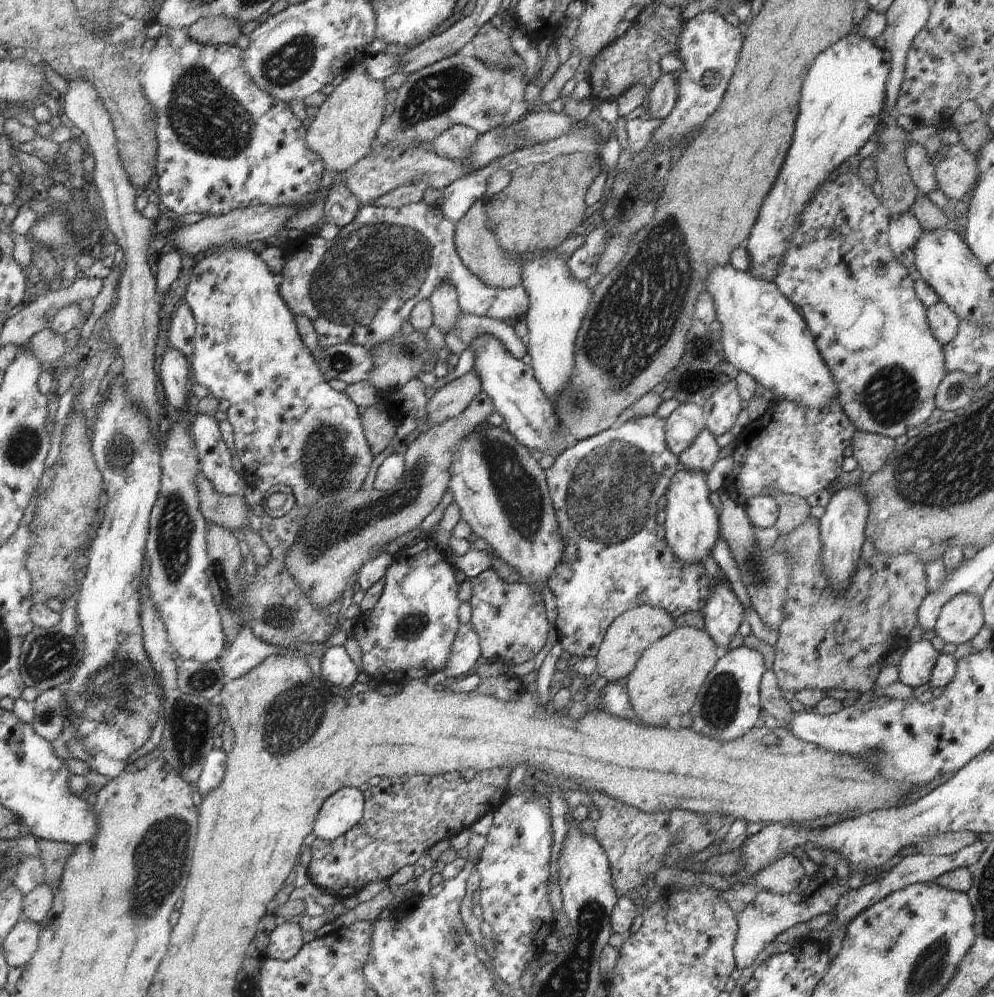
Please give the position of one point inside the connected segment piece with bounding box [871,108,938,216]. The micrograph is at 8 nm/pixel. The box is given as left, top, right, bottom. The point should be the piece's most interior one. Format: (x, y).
(899, 192)

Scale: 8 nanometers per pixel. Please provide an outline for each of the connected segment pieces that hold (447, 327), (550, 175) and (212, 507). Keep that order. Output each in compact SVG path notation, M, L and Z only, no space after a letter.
M442 283L428 299L433 310L433 324L444 334L455 329L461 308L457 301L456 289L449 284Z
M575 152L560 155L547 163L533 164L511 171L508 186L489 199L485 199L485 216L492 236L506 252L523 255L536 252L550 252L559 247L568 237L581 230L587 222L585 194L600 174L600 154Z
M199 472L196 477L200 510L208 523L221 526L232 534L238 528L250 525L250 511L243 494L230 495L219 493L212 483Z

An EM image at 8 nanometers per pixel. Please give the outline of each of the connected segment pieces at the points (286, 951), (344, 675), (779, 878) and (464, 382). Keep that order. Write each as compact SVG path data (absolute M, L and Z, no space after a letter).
M286 921L278 925L271 933L267 947L267 957L287 961L298 954L304 944L302 930L298 921Z
M332 645L325 648L320 667L326 682L342 688L352 687L359 674L359 668L350 659L342 645Z
M793 854L780 857L775 863L757 872L756 888L777 895L787 895L795 891L800 879L805 875L804 867Z
M474 368L462 377L448 382L429 399L426 406L426 427L439 425L462 414L480 391L482 385Z

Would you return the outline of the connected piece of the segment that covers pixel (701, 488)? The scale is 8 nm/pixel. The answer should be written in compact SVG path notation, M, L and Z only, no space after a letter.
M681 466L671 478L670 486L665 492L665 537L668 546L673 550L673 556L689 565L702 563L708 556L712 556L714 544L721 536L719 515L708 499L711 491L706 481L706 474L700 471L689 471Z

